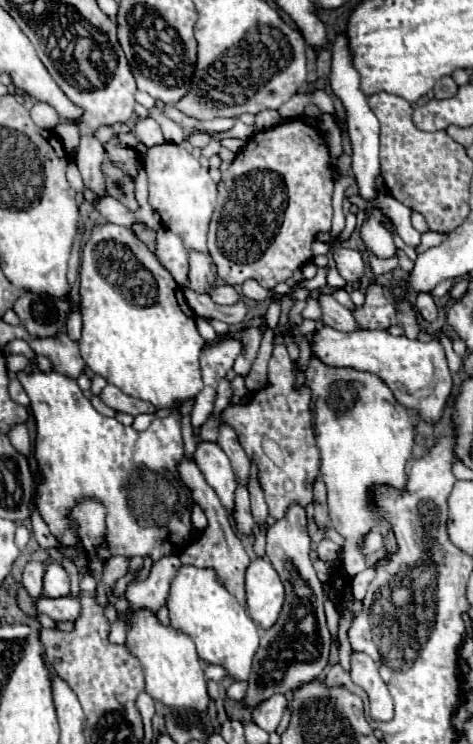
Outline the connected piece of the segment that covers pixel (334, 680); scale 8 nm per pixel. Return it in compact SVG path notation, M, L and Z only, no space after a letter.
M337 662L337 664L333 664L333 666L329 668L329 672L327 672L327 676L325 676L325 682L327 682L327 686L345 686L347 690L351 690L351 692L359 694L359 696L363 698L363 702L365 702L365 710L367 710L367 694L365 694L357 684L353 684L353 682L351 682L349 672L347 672L347 670L343 670L339 662Z

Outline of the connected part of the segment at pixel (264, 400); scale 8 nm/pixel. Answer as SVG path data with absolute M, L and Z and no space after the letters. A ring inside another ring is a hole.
M283 344L273 346L273 356L269 360L269 384L251 396L247 406L227 406L219 418L235 428L239 442L247 456L259 468L259 482L265 492L265 500L269 506L269 514L273 518L281 518L291 504L307 506L313 500L311 484L319 472L319 450L313 438L313 420L311 420L311 392L301 386L301 390L293 388L291 360L287 348ZM263 440L273 440L281 450L281 460L275 462L263 452Z

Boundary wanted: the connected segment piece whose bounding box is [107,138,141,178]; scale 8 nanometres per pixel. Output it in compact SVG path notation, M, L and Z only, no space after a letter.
M111 138L107 144L107 156L113 162L119 162L119 166L123 166L123 170L127 170L127 174L131 174L133 178L137 176L137 168L141 166L137 160L137 152L131 148L121 148L117 146L117 138Z

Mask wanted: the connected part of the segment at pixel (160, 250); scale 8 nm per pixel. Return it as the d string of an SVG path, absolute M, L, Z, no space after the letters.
M167 228L157 230L157 260L171 272L179 286L187 284L187 250L183 240Z

